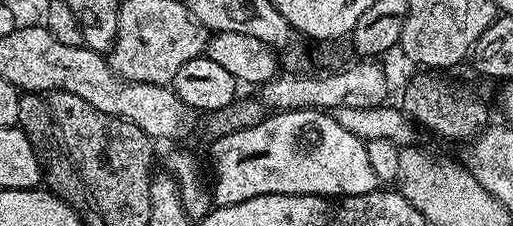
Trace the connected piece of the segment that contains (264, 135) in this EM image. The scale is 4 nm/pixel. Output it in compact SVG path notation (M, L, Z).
M323 109L271 113L257 125L218 136L212 143L215 143L211 147L211 163L215 166L213 199L220 207L237 205L262 195L364 195L380 186L369 161L366 142L337 125L334 114Z

